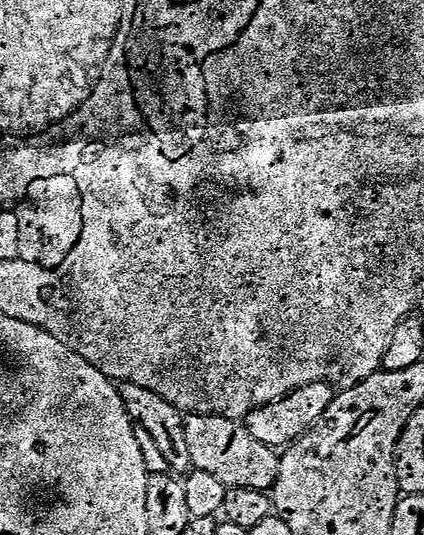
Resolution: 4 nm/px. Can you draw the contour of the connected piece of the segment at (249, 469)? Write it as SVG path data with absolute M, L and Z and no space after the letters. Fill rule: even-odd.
M191 413L185 418L186 426L184 427L184 435L188 441L188 455L190 456L190 464L195 470L200 472L207 472L213 478L218 479L220 483L229 489L258 489L263 491L273 490L274 481L278 478L278 463L280 460L279 454L273 448L260 443L259 440L254 439L249 431L246 429L245 424L241 420L232 417L213 417L211 413Z

